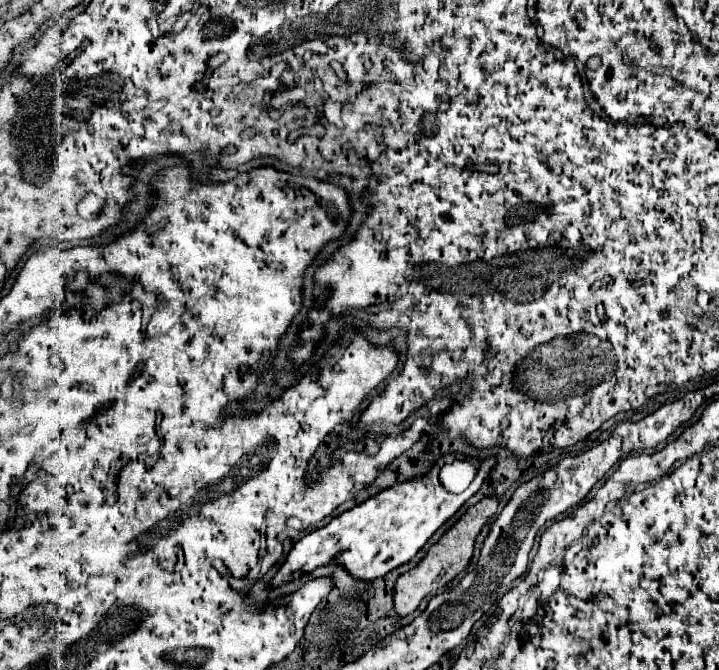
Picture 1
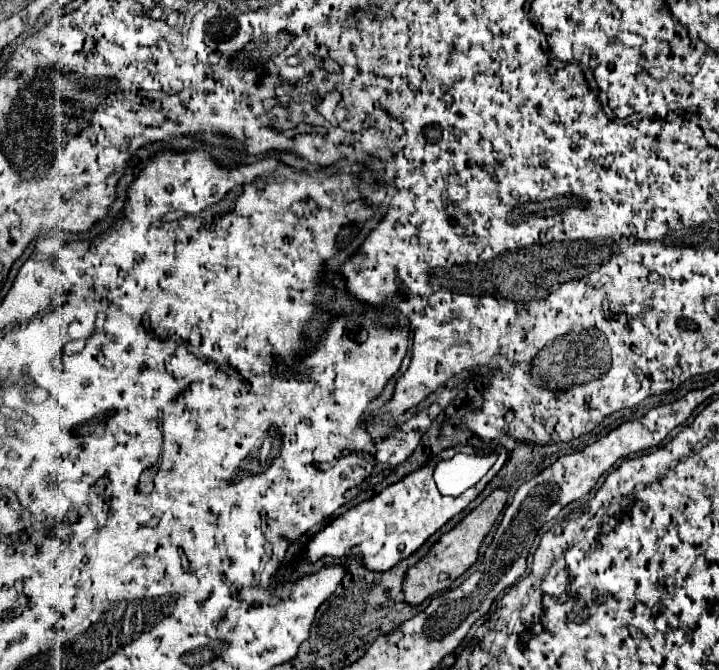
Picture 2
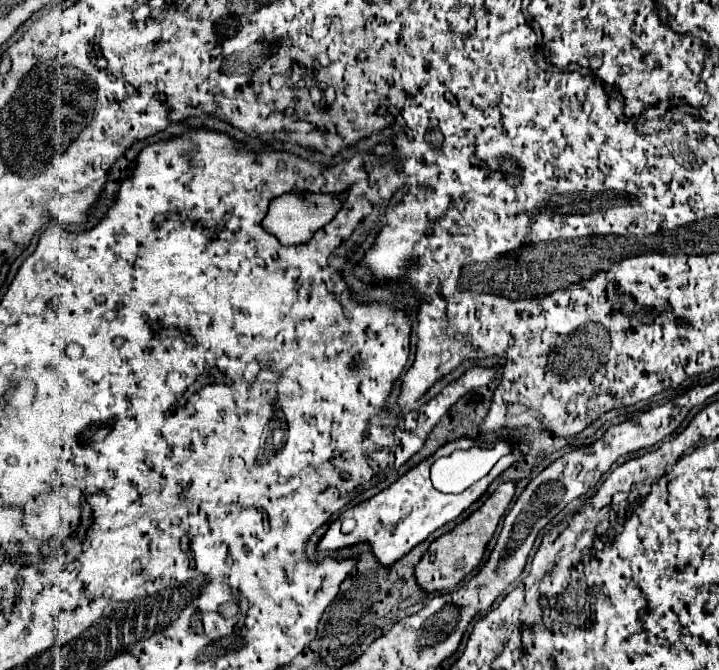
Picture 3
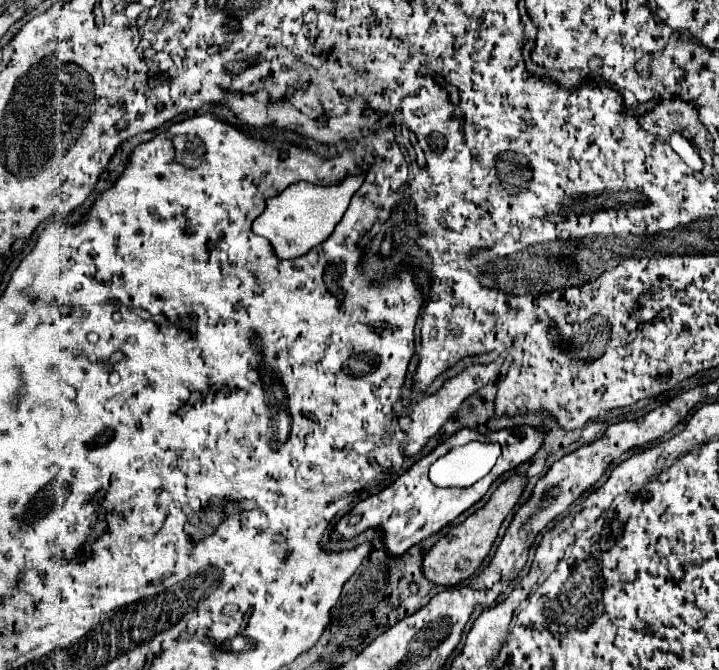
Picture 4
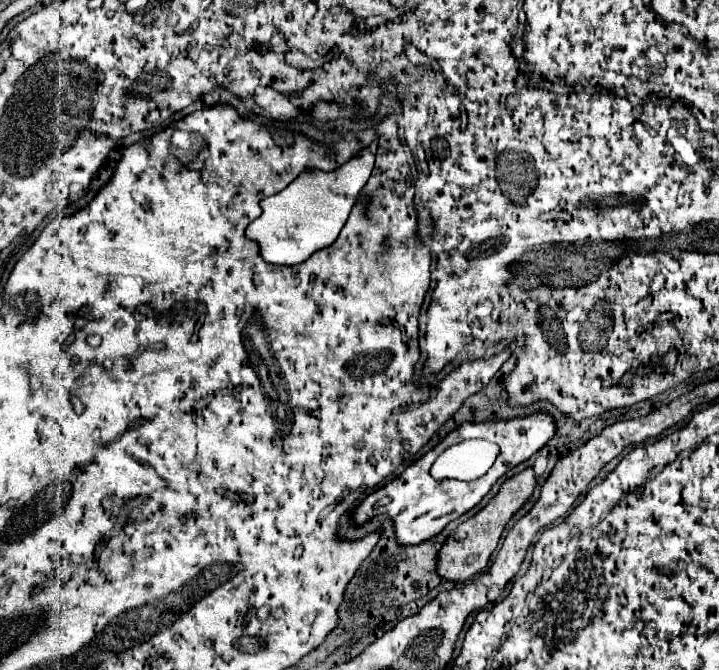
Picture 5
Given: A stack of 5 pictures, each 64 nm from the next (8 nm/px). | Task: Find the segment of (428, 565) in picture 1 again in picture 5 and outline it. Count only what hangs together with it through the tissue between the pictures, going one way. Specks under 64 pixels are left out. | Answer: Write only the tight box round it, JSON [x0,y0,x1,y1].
[438,468,538,582]

